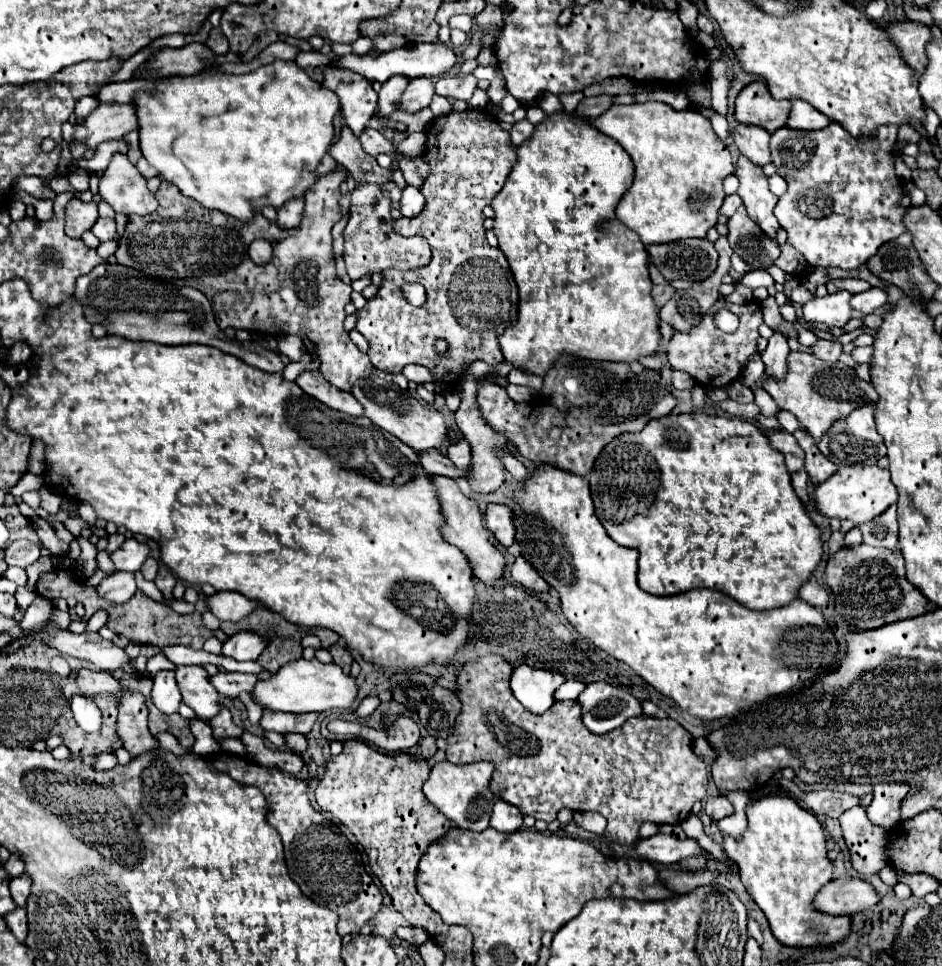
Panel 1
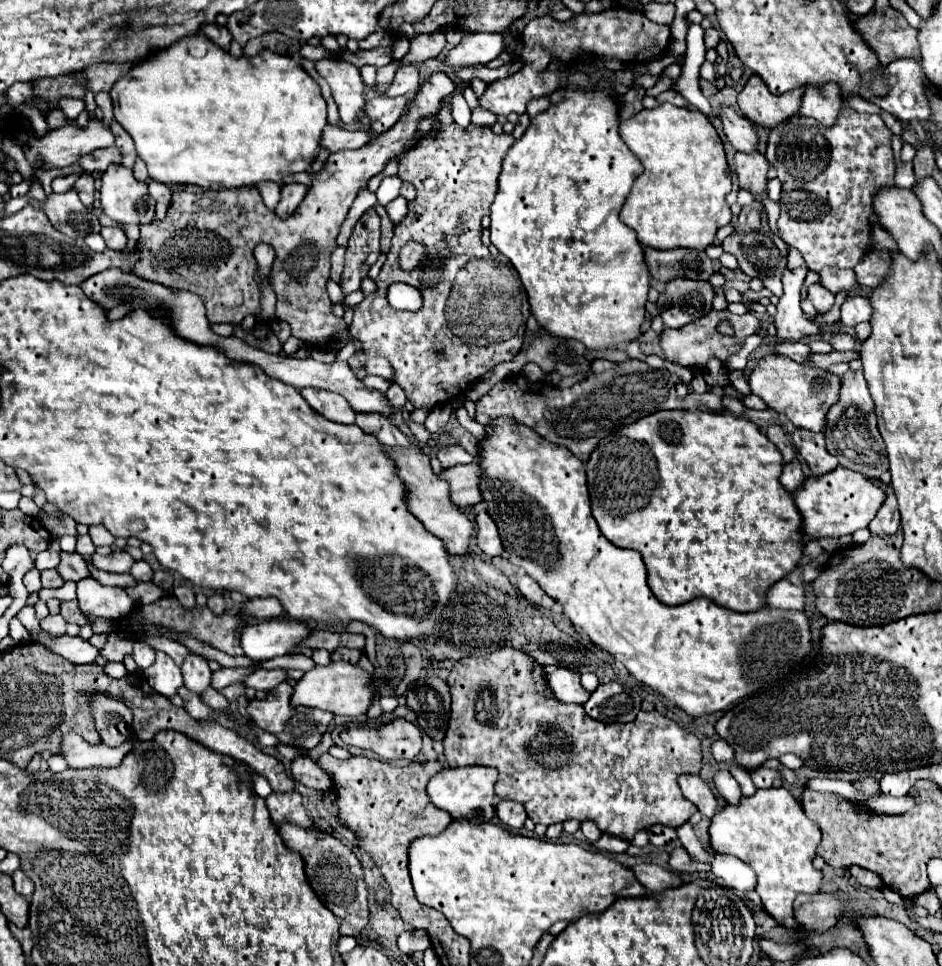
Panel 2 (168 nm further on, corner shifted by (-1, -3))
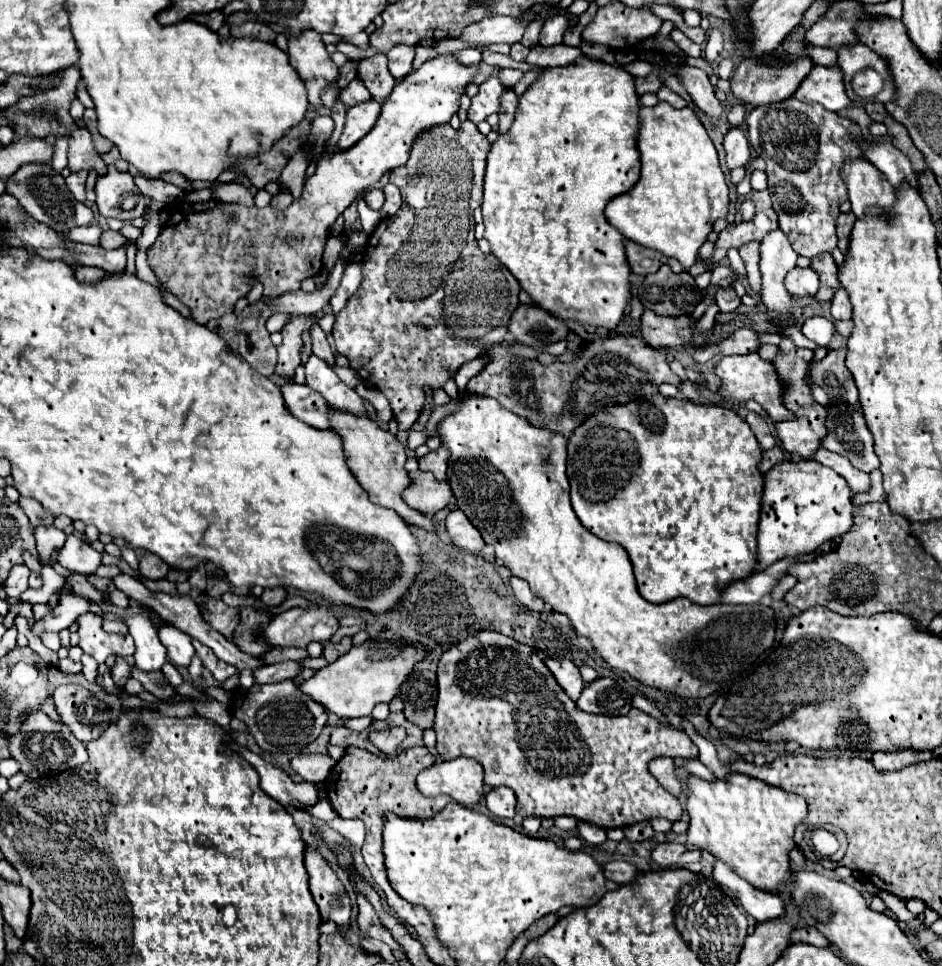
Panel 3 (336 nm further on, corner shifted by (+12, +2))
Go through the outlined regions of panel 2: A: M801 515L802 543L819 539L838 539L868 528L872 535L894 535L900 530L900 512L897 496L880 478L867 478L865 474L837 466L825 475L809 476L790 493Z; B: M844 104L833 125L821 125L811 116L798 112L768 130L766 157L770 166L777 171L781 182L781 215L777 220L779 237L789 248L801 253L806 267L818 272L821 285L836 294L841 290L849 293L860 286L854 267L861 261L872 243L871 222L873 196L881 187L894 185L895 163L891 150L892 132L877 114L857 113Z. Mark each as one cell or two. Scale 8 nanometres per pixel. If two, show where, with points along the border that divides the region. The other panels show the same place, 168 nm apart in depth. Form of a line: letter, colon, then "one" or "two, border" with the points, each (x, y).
A: two, border (869, 479), (884, 492), (885, 496), (874, 517), (867, 525), (868, 527)
B: two, border (853, 268), (823, 267), (818, 272)

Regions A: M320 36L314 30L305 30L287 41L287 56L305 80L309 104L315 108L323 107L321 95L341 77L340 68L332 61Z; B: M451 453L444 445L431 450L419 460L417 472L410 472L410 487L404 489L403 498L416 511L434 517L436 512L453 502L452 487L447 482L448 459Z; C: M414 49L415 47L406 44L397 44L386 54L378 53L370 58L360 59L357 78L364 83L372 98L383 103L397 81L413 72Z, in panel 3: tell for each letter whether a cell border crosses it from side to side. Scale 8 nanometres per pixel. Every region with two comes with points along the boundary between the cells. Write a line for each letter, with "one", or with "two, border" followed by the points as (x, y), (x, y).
A: one
B: two, border (419, 469), (430, 471), (437, 479), (446, 479)
C: two, border (385, 54), (387, 69), (396, 81)

